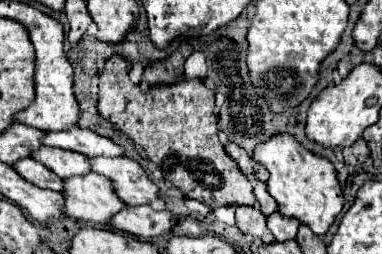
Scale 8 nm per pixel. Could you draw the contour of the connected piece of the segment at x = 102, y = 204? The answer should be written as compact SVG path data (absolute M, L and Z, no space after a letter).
M98 174L64 180L64 196L64 212L90 224L110 224L116 212L126 208L126 202L114 192L112 182Z

